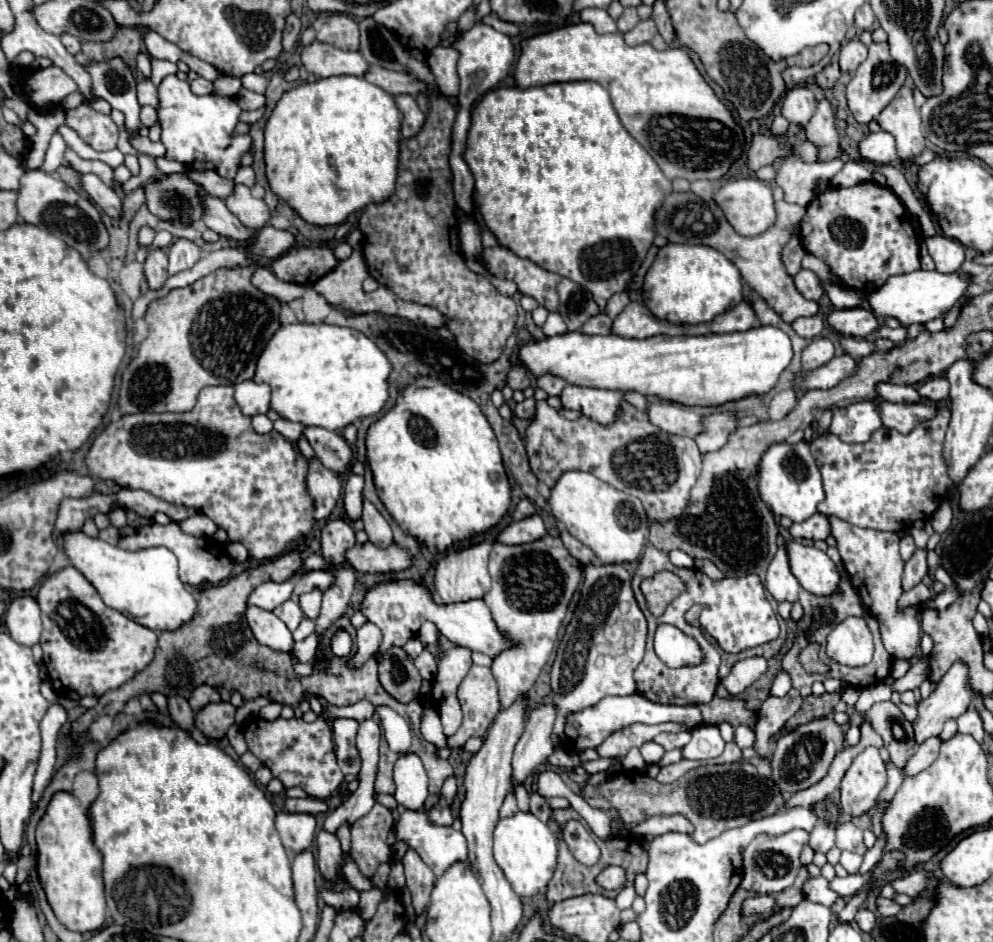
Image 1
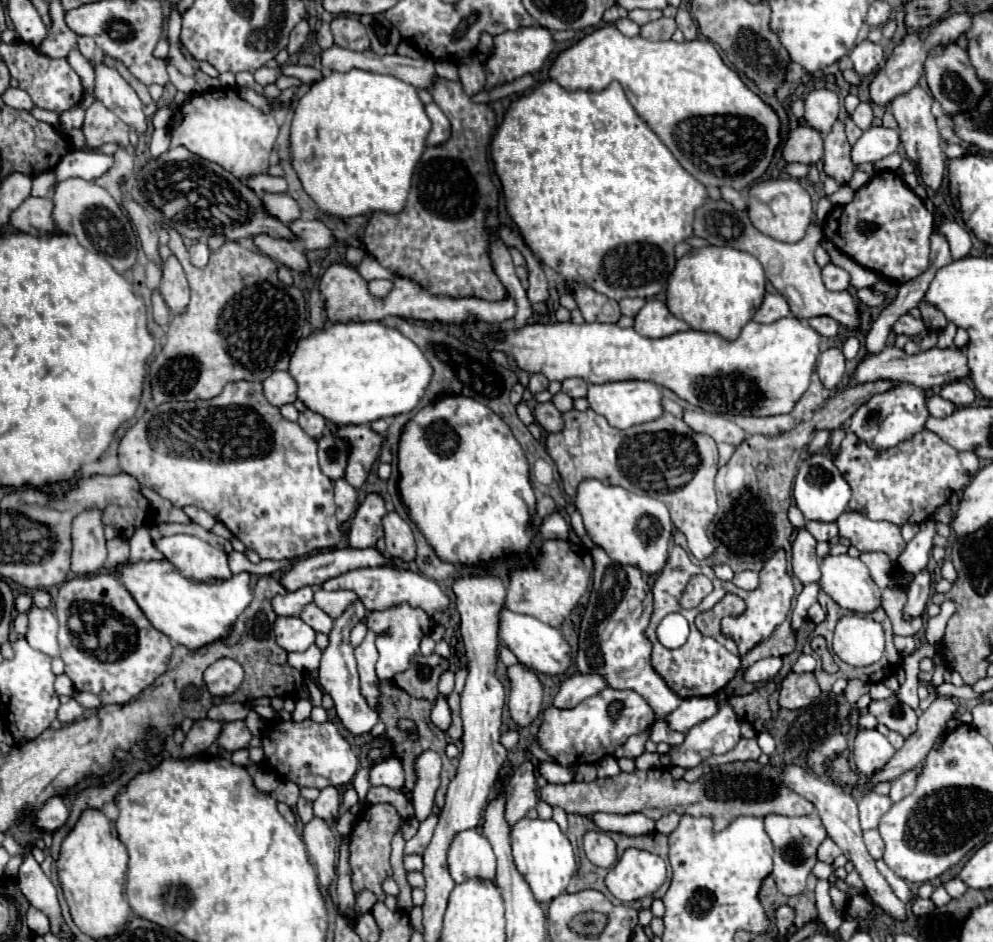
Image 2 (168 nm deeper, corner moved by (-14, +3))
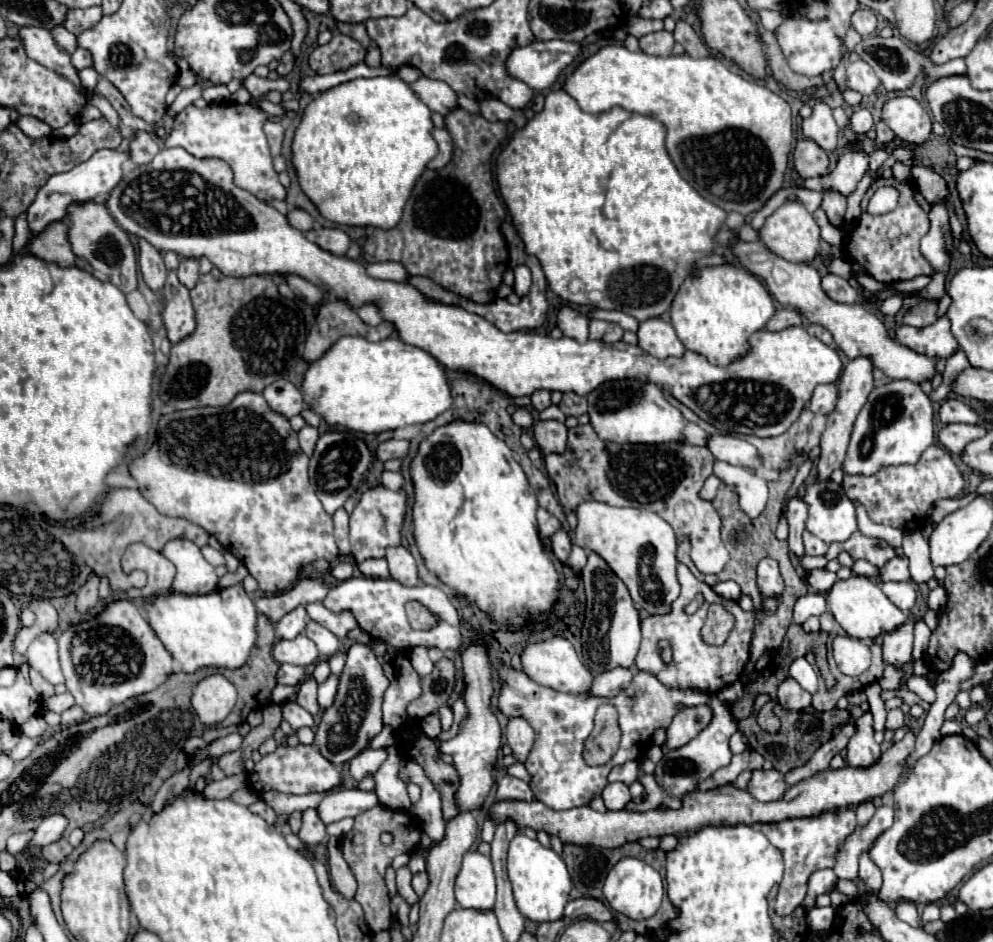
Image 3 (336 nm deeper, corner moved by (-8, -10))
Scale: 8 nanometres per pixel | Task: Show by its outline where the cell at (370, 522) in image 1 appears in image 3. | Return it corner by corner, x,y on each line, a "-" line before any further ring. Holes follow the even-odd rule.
404,545
388,547
386,549
386,561
388,561
388,567
390,567
392,579
400,581
402,585
410,587
410,585
416,585
420,581
418,573
416,573
416,561

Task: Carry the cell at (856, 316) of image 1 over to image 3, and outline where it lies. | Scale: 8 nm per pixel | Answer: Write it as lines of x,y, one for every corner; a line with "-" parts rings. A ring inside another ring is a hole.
940,317
934,325
924,329
902,325
896,329
896,339
908,349
928,357
950,357
958,349
958,343
950,333
950,321
946,317

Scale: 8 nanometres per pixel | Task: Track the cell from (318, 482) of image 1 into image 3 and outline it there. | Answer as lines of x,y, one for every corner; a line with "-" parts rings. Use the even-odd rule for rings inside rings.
338,509
332,515
332,521
334,521
334,535
336,535
338,549
340,549
342,555
346,555
346,553
350,553
350,543
348,543
348,513
346,513
346,509

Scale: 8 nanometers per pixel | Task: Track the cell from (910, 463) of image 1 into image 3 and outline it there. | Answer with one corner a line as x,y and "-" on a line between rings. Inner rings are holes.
930,445
916,465
890,465
880,469
874,475
844,475
842,487
846,497
852,503
860,503
866,507
868,517
874,523
890,525
896,529
916,529
926,521
928,511
936,501
956,497
964,489
966,481
952,461
948,449
940,445

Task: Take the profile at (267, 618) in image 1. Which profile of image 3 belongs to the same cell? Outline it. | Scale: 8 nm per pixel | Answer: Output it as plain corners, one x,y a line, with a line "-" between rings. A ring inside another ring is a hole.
298,635
296,639
290,639
290,641
278,641
274,645
272,655
278,663
292,663
302,667
314,665
320,657
314,641
310,641
306,635

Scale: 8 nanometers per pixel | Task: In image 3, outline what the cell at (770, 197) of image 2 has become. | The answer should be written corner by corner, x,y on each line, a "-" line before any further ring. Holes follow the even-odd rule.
786,201
780,205
770,217
766,217
764,225
758,231
760,241
778,257
792,261
792,263
802,263
802,261
812,261
820,249
820,227
812,219
812,215
806,211
806,207
800,201

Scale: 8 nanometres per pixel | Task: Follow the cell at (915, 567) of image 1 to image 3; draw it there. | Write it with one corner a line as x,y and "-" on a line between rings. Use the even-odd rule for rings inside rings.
908,615
908,621
904,621
904,625
900,625
900,629
894,629
892,633
884,635
882,651
884,651
886,663
906,665
912,661
914,623
916,623
916,619
912,615

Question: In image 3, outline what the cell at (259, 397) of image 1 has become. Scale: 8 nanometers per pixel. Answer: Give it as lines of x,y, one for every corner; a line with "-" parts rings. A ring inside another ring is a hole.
284,379
268,385
268,389
264,389
262,395
268,401
272,411
276,411
288,419
298,415
306,407
298,387
294,387
290,381
284,381

